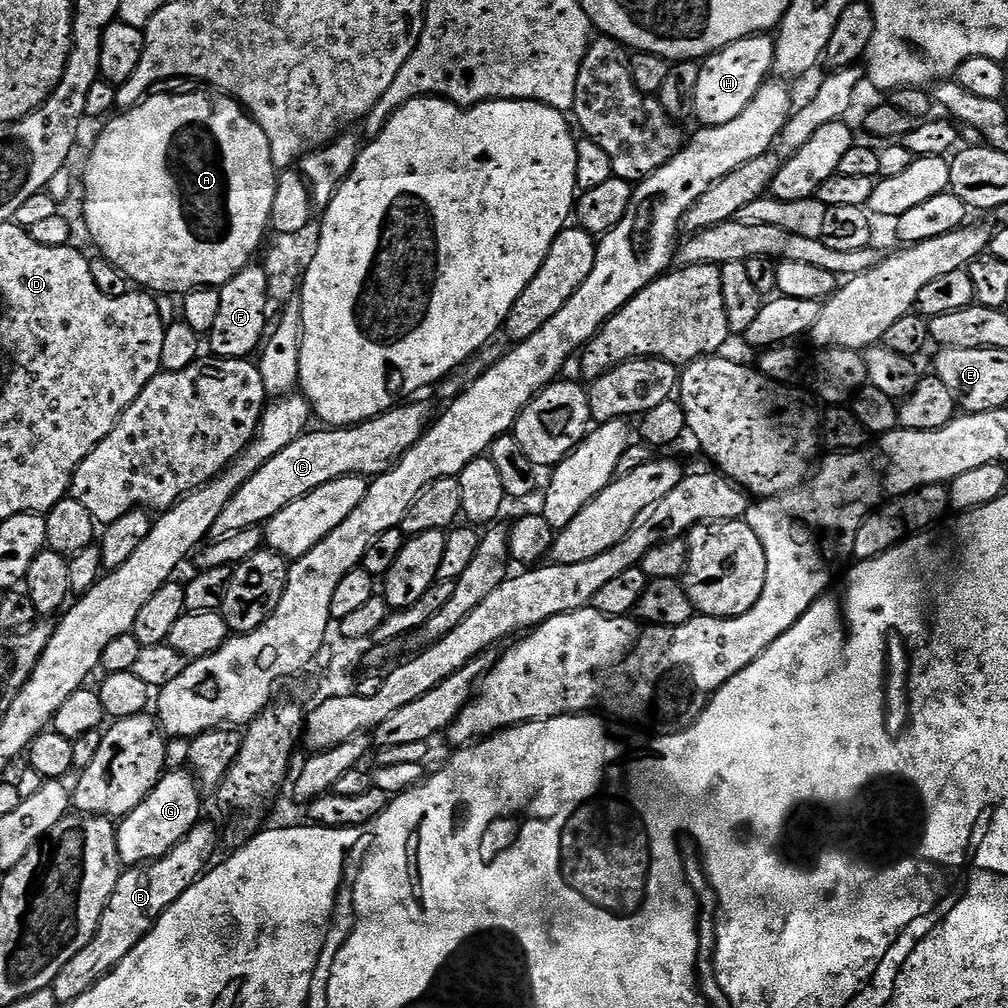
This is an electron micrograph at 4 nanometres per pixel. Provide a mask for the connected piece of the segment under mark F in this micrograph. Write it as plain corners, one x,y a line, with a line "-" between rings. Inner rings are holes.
249,266
247,268
243,268
241,272
238,274
234,274
234,278
230,278
226,283
220,285
218,289
220,293
220,301
218,302
218,318
214,321
214,326
212,327
212,331
210,333
210,339
212,339
212,352
211,355
213,357
222,359
222,360
243,360
245,358
251,357
253,354
252,351
255,350
256,347
259,346
260,343
264,340
264,331
269,331
270,322
268,326
268,300
270,304
270,272
268,272
264,268
255,268
255,266

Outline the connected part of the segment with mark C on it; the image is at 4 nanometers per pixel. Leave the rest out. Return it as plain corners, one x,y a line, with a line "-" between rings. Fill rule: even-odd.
405,402
375,416
361,424
353,424
351,428
325,427
324,432
305,431
286,450
278,450
270,462
266,462
226,502
222,514
218,514
214,526
210,526
208,540
222,542
222,538
230,538
247,528
258,528
267,524
278,510
286,510
290,502
298,502
298,498
306,498
318,486
326,486
326,482
334,482
347,476
363,476
375,478
386,474
422,438
422,434
430,427
428,408
424,404

